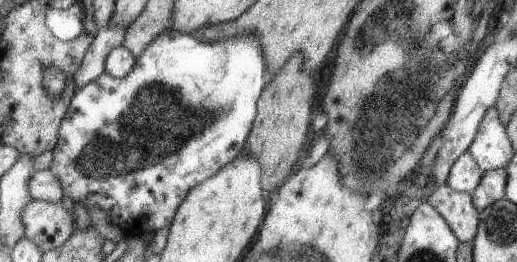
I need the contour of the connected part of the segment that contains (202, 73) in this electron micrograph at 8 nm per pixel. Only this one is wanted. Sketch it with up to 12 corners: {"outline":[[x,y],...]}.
{"outline":[[167,29],[75,91],[48,170],[125,236],[245,147],[254,34]]}

